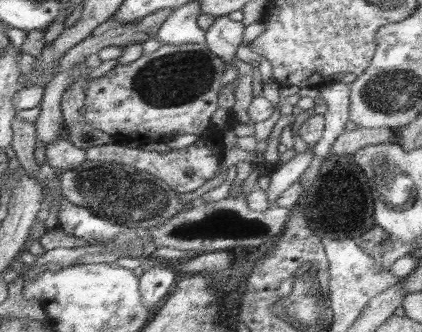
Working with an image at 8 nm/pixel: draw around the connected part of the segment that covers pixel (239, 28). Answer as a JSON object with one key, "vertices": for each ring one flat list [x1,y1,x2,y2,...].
{"vertices":[[228,16,215,17,215,23,206,31,208,51,223,58,229,70,225,71,225,84,229,84,239,76,237,67,232,63,237,49,243,44,245,24,233,22]]}

